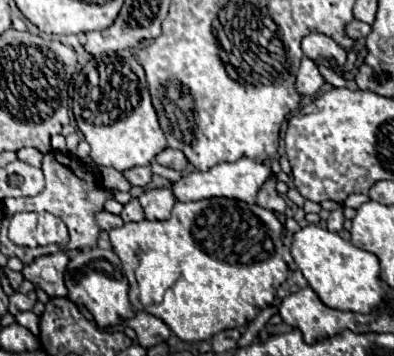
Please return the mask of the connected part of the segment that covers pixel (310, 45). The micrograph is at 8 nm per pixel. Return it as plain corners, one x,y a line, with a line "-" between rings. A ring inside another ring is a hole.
310,33
302,39
302,51
316,65
326,65
338,69
346,63
346,49
342,49
334,39
322,33

